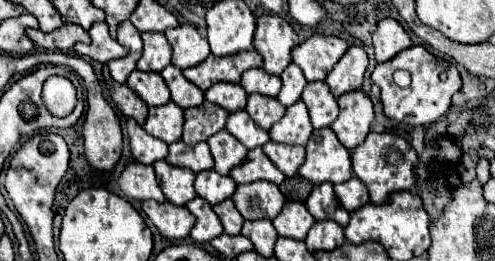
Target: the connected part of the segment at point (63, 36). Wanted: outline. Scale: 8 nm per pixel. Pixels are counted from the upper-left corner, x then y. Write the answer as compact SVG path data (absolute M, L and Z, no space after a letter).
M64 24L54 32L40 32L28 28L28 38L42 50L60 50L60 52L70 52L76 42L88 42L90 36L84 28L76 24Z

